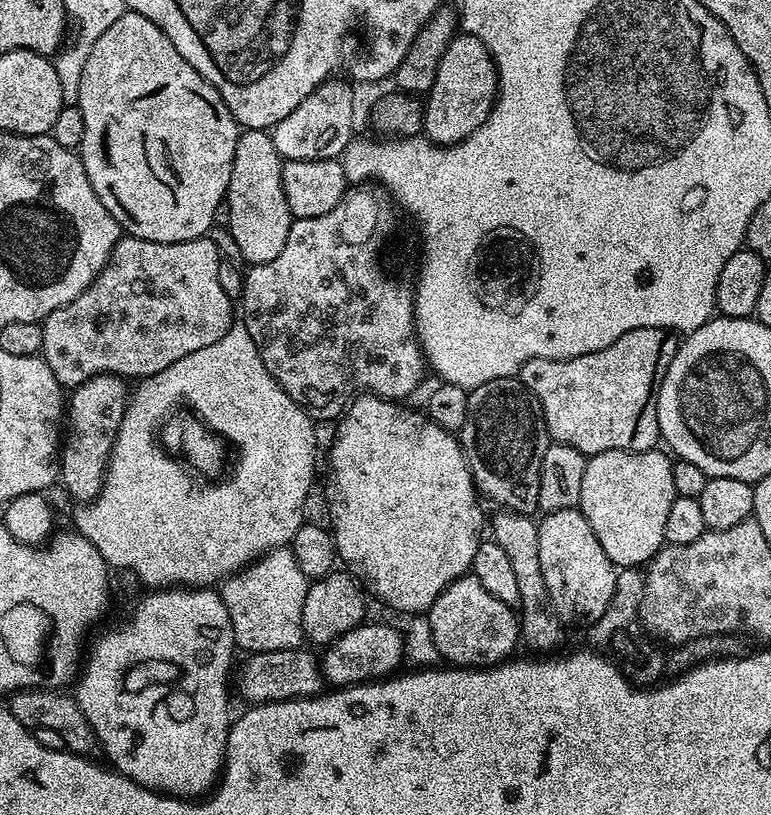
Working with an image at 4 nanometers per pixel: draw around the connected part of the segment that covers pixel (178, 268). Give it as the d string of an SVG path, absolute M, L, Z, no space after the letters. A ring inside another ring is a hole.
M121 235L106 266L78 298L54 310L43 320L42 358L50 366L61 389L71 390L95 376L110 374L125 378L153 376L178 358L203 350L222 338L234 323L234 301L218 282L221 256L208 236L186 242L150 242L137 236Z

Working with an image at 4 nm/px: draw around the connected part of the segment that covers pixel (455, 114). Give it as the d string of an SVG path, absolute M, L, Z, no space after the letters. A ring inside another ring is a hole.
M457 34L450 46L446 46L446 54L442 54L442 62L438 62L434 86L426 93L423 135L441 146L460 143L486 122L496 105L497 91L492 49L482 43L479 35Z

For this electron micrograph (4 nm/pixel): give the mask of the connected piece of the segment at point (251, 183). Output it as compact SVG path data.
M249 128L240 133L234 146L226 212L227 208L226 227L249 265L265 264L278 258L282 246L286 246L286 234L290 234L294 217L290 206L286 206L286 194L282 190L282 159L265 129Z

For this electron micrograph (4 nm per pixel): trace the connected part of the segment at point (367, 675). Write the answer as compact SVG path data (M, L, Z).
M359 624L354 630L342 634L323 649L319 657L320 670L324 679L332 686L366 684L373 680L387 678L397 671L405 659L404 638L401 629L391 628L388 624Z

